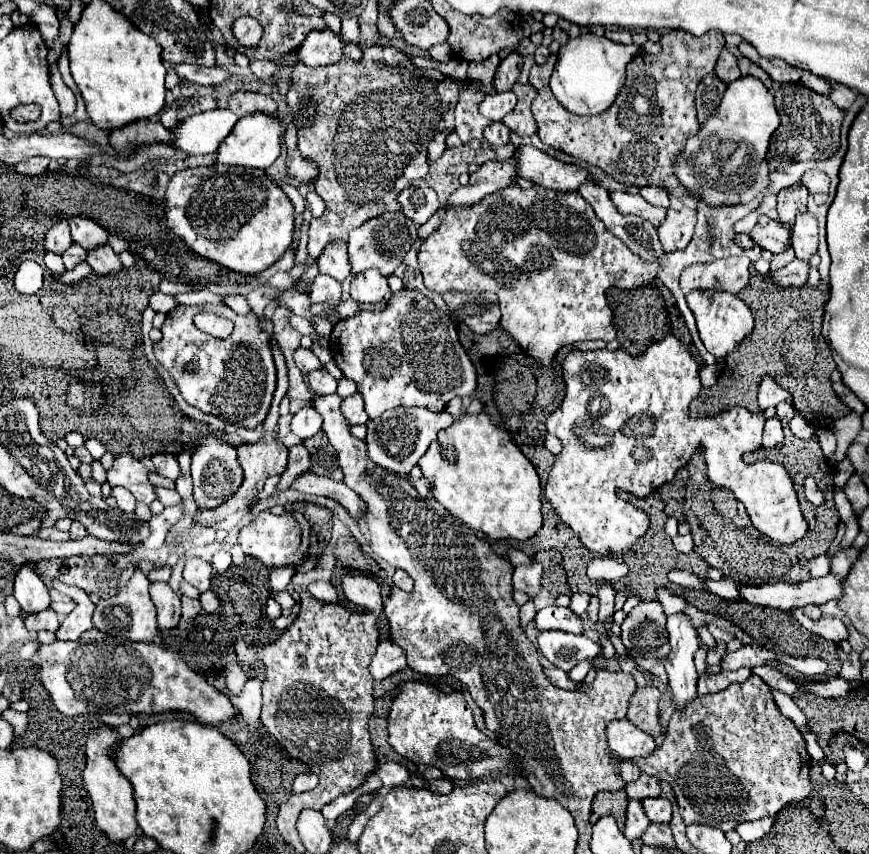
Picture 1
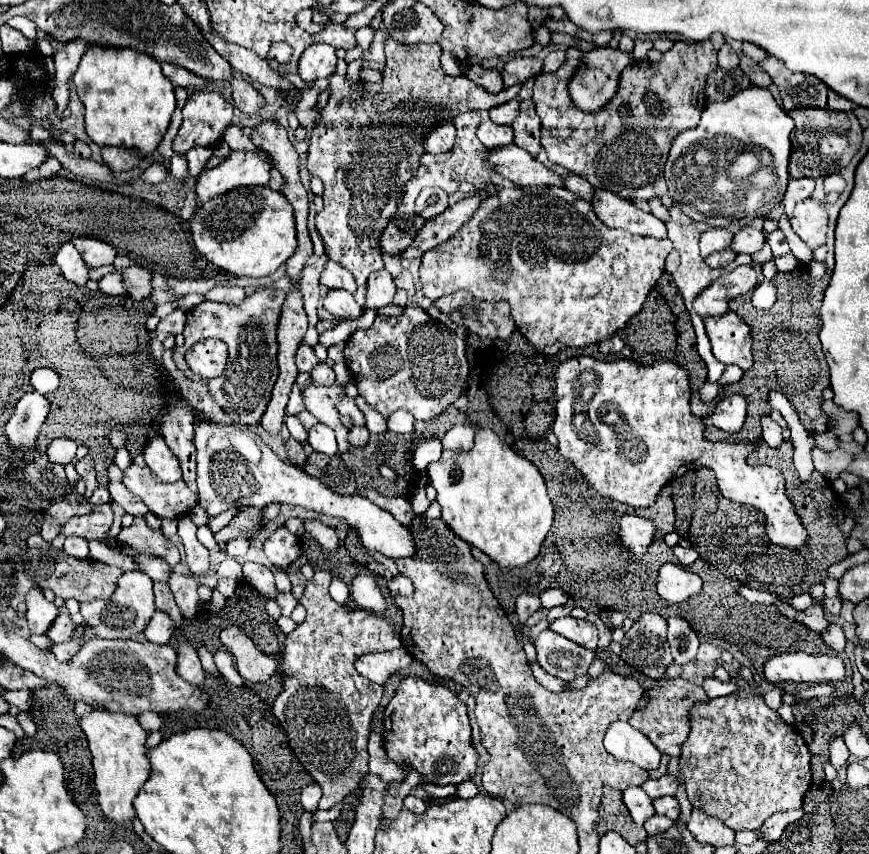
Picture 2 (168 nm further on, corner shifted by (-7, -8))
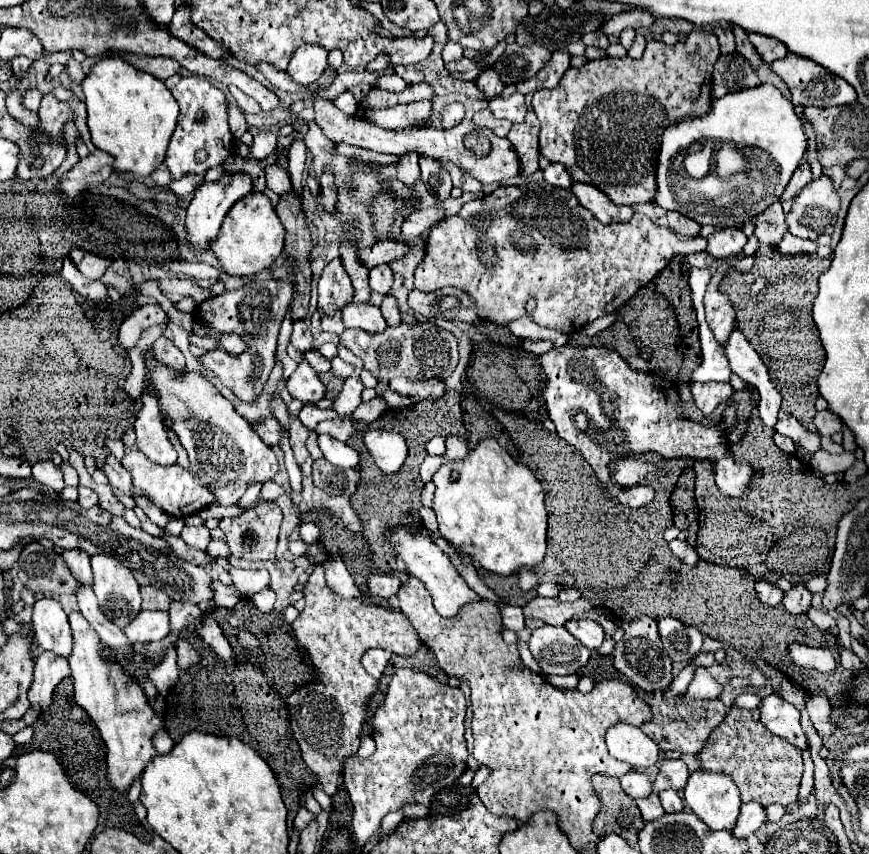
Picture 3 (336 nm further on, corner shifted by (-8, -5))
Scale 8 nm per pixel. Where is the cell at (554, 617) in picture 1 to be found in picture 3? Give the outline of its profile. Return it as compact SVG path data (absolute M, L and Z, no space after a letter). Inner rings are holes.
M571 619L565 623L565 629L575 639L585 643L587 649L599 649L605 639L605 631L595 619Z

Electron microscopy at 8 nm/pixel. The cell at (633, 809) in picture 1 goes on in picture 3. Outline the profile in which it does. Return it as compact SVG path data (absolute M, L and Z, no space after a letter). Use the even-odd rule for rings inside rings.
M631 769L627 775L621 777L621 787L625 789L625 793L629 793L633 799L637 797L645 797L651 793L651 781L645 773Z

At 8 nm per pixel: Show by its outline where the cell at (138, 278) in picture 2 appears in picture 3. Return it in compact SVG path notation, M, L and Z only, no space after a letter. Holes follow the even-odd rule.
M173 277L173 279L163 279L159 281L159 287L163 291L163 295L171 301L171 303L179 303L185 297L191 297L197 305L201 305L203 301L211 299L213 293L205 287L199 287L197 283L193 283L191 279L181 279L181 277Z

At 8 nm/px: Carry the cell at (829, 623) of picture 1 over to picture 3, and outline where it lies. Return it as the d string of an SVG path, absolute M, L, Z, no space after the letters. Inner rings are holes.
M793 585L785 595L783 595L783 607L793 613L801 615L811 607L811 593L805 589L805 585Z

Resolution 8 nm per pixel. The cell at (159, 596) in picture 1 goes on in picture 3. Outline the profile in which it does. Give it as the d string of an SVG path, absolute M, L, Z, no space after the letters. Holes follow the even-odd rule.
M141 611L123 631L129 637L129 641L133 641L133 643L161 641L169 633L169 613Z

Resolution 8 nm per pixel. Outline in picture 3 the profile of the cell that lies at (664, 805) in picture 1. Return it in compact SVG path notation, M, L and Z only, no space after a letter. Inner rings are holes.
M667 789L667 791L661 791L661 793L659 793L659 797L661 797L663 809L665 809L667 813L683 811L683 801L681 801L681 797L679 797L679 793L677 793L677 791Z

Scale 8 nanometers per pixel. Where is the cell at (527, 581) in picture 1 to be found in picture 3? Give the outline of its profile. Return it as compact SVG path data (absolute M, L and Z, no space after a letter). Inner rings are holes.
M505 605L501 611L501 629L509 629L509 631L515 631L519 633L523 627L525 627L525 621L523 621L523 611L521 607L513 607L513 605Z

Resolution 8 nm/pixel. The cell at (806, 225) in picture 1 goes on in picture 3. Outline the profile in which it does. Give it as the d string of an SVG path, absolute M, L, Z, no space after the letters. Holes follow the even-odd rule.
M821 175L819 179L813 179L809 185L805 185L793 199L793 205L791 205L791 211L787 213L787 223L789 223L789 231L797 237L811 237L806 240L816 241L819 233L832 234L834 230L836 215L838 209L833 207L839 207L841 205L841 199L839 199L839 193L837 189L833 187L833 181L827 177L827 175Z

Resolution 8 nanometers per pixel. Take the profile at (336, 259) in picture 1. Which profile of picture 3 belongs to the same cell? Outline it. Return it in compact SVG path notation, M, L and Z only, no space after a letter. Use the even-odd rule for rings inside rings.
M333 259L325 265L321 279L319 279L319 309L333 317L345 305L353 301L353 287L349 275L345 273L339 259Z

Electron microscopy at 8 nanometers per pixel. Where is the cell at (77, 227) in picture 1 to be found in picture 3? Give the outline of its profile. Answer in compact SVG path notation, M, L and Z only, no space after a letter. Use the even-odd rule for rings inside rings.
M73 249L69 253L69 259L77 265L77 269L81 269L81 273L87 277L87 279L101 279L105 269L109 267L111 259L105 259L105 257L97 257L93 253L87 253L83 249Z

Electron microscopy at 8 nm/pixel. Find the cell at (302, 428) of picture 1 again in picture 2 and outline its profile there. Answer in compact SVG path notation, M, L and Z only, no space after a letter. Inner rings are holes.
M316 424L308 430L308 444L316 450L316 452L322 452L322 454L336 454L338 448L336 448L336 436L332 432L332 428L328 428L326 424Z

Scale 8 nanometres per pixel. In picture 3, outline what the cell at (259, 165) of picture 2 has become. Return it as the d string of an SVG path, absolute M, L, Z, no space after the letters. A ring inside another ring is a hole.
M231 173L231 175L225 175L221 181L217 183L203 183L195 189L193 193L193 199L187 207L187 217L185 217L185 231L187 231L187 241L191 245L191 249L195 249L197 253L201 251L209 251L211 243L217 239L217 233L221 229L221 223L223 223L223 217L227 215L227 211L241 199L245 197L249 191L251 191L251 177L247 173Z

